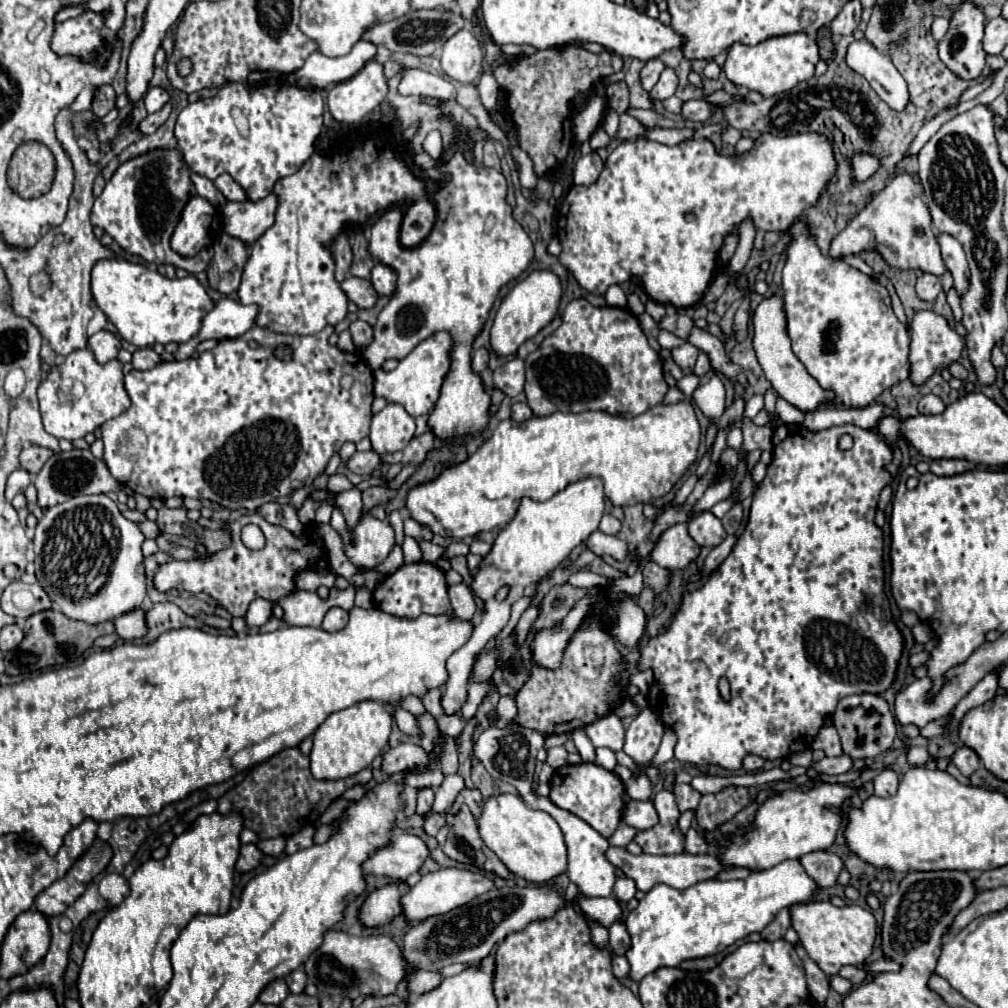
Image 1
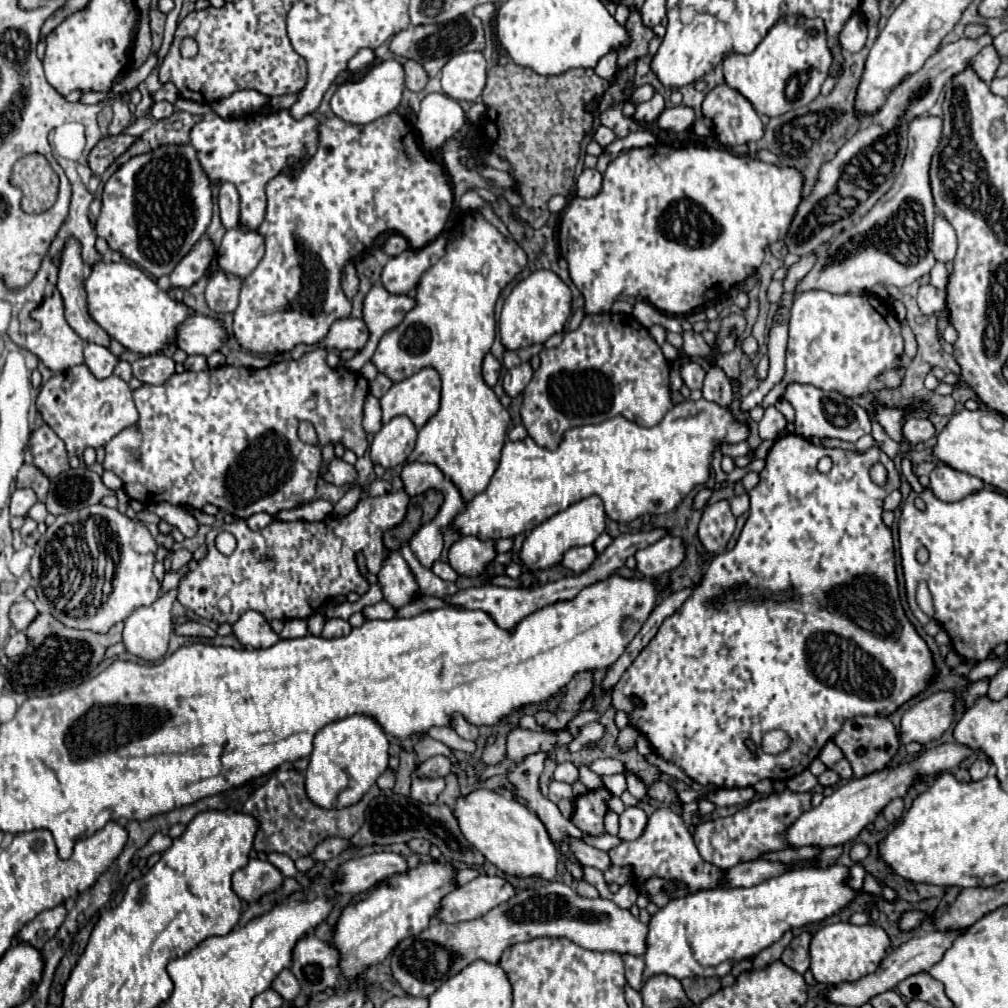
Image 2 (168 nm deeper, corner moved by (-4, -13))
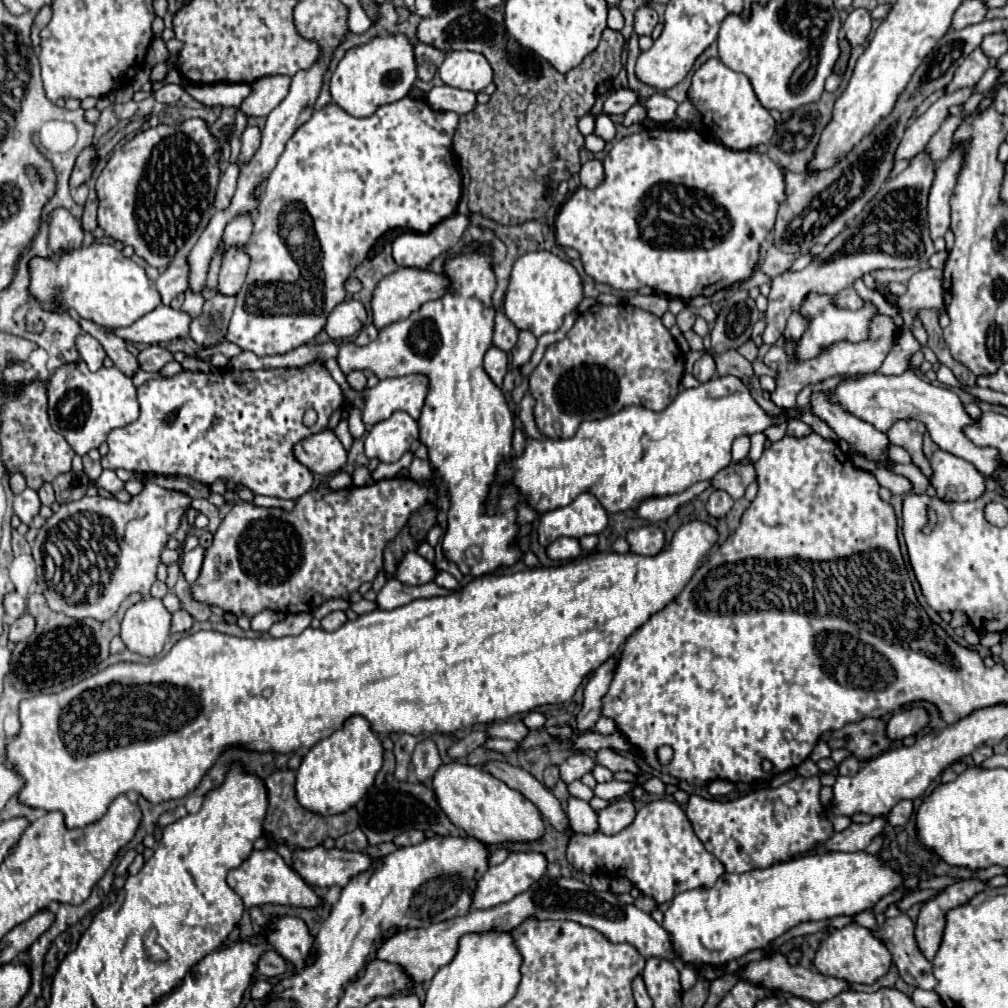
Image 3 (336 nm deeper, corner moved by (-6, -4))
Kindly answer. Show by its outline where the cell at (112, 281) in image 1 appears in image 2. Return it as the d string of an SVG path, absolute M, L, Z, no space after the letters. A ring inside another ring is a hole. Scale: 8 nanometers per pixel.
M128 262L94 264L90 276L84 280L84 288L88 292L90 316L108 332L110 338L118 340L126 350L142 356L150 356L172 346L182 320L194 314L184 302L170 298L168 292L160 290L150 276Z

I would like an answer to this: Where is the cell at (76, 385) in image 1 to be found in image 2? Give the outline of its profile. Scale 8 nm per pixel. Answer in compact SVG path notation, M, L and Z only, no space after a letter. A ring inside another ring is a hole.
M78 364L60 374L54 374L46 384L42 384L36 406L44 422L66 444L66 452L76 454L78 458L88 446L104 446L120 430L132 426L138 420L138 410L134 406L132 390L128 388L128 384L120 376L98 380L86 368L86 364Z

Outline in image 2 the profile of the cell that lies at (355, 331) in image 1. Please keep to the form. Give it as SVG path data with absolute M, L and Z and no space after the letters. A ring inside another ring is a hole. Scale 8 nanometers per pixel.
M342 318L338 322L332 324L328 336L322 340L322 344L326 348L334 348L334 350L356 350L360 352L366 342L368 342L368 328L364 324L364 320L356 320L356 318Z

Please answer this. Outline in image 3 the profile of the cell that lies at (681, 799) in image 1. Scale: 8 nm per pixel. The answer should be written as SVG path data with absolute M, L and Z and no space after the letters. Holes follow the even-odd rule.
M600 749L600 751L596 751L594 761L596 761L596 765L602 765L602 767L610 769L612 773L616 773L616 771L640 773L640 769L636 767L636 763L634 763L632 759L622 757L622 755L618 755L616 751L612 751L612 749Z

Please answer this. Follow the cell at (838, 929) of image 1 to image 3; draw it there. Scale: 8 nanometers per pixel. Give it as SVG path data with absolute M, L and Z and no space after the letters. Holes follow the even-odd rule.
M850 923L842 929L828 933L828 937L820 943L814 957L814 967L818 973L860 985L872 985L890 971L890 965L892 965L892 955L888 953L884 943L876 939L870 929L860 927L856 923Z

